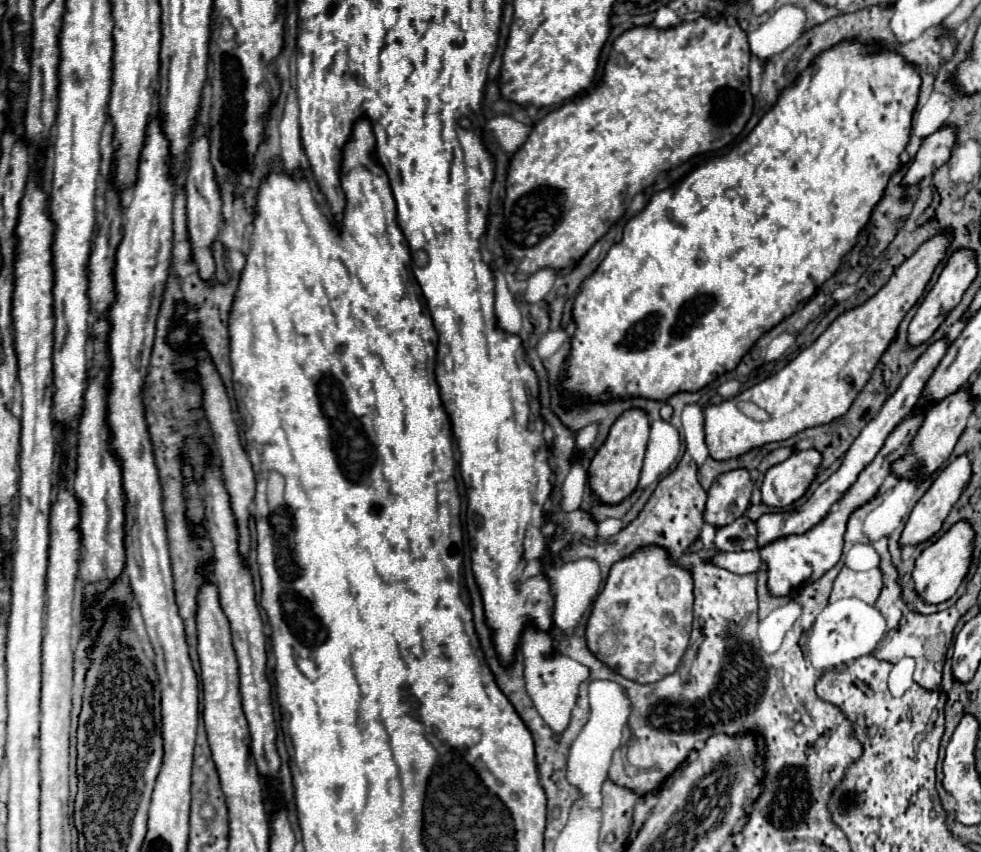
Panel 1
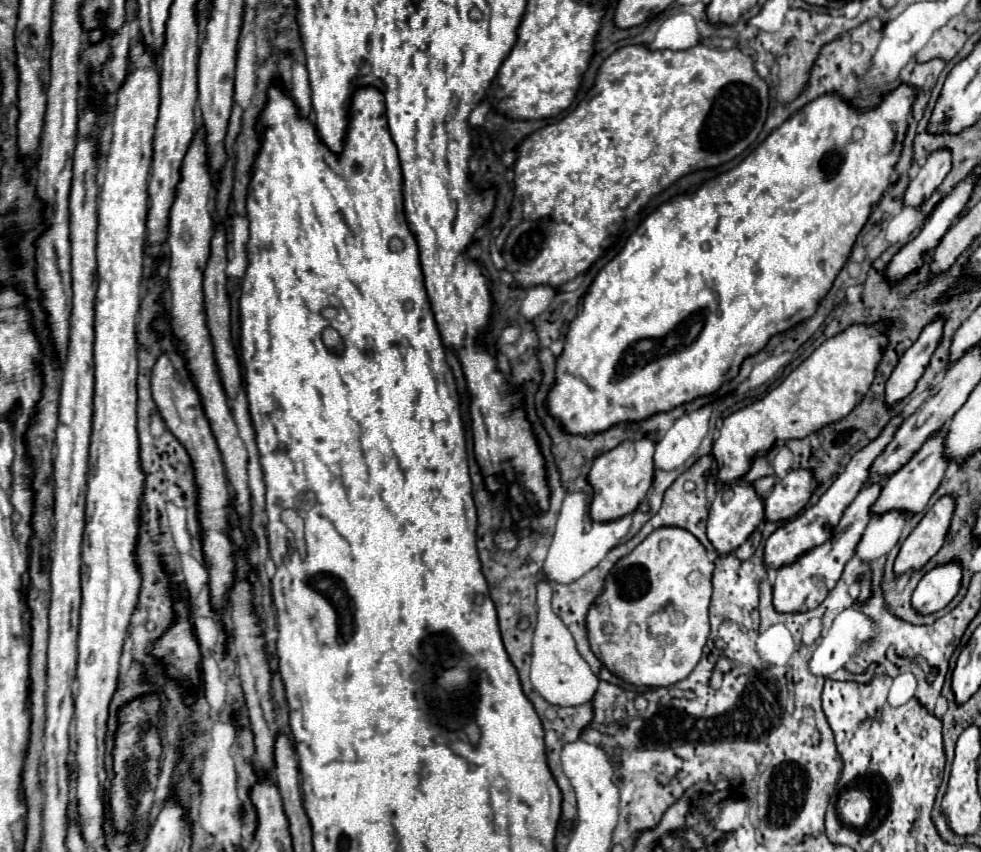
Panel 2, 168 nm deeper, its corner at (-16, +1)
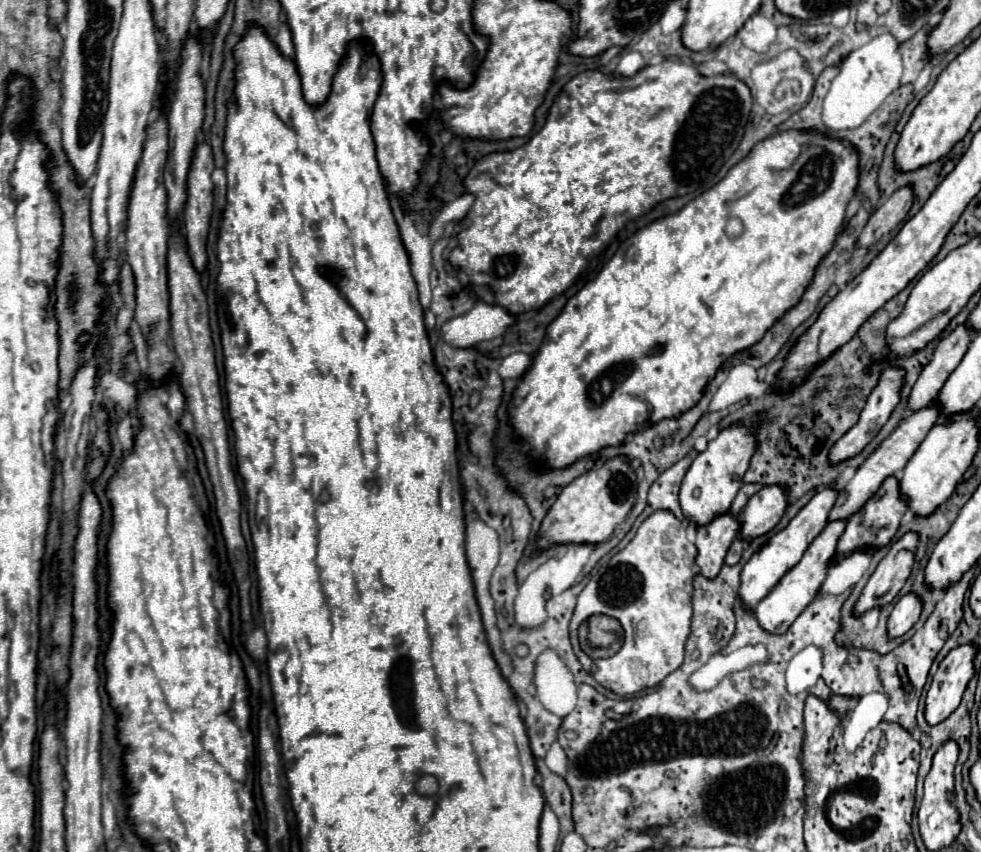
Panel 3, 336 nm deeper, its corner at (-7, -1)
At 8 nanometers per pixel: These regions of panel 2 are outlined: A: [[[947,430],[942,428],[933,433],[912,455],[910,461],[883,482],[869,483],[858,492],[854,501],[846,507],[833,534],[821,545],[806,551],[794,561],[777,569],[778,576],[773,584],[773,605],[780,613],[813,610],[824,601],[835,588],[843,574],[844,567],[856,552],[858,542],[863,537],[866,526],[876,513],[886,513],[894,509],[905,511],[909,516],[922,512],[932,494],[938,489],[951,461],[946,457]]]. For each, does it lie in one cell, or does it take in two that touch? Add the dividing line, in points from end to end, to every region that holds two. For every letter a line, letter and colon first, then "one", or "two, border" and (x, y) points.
A: two, border (881, 482), (879, 495), (870, 508), (872, 514)

